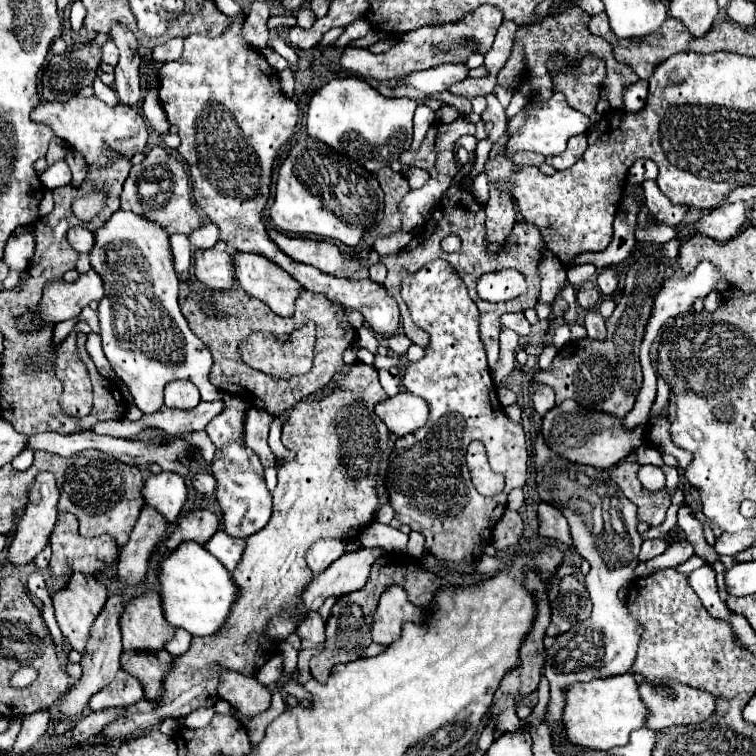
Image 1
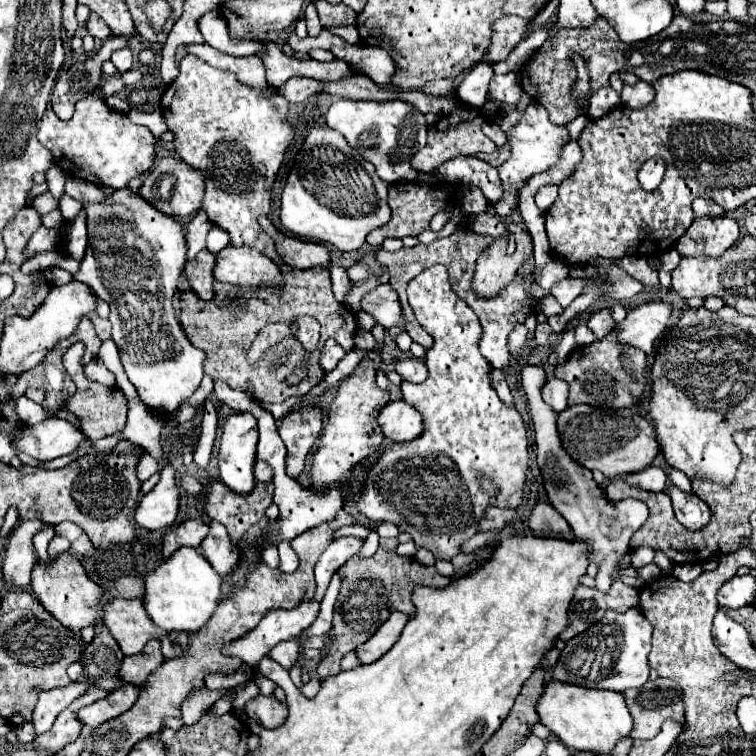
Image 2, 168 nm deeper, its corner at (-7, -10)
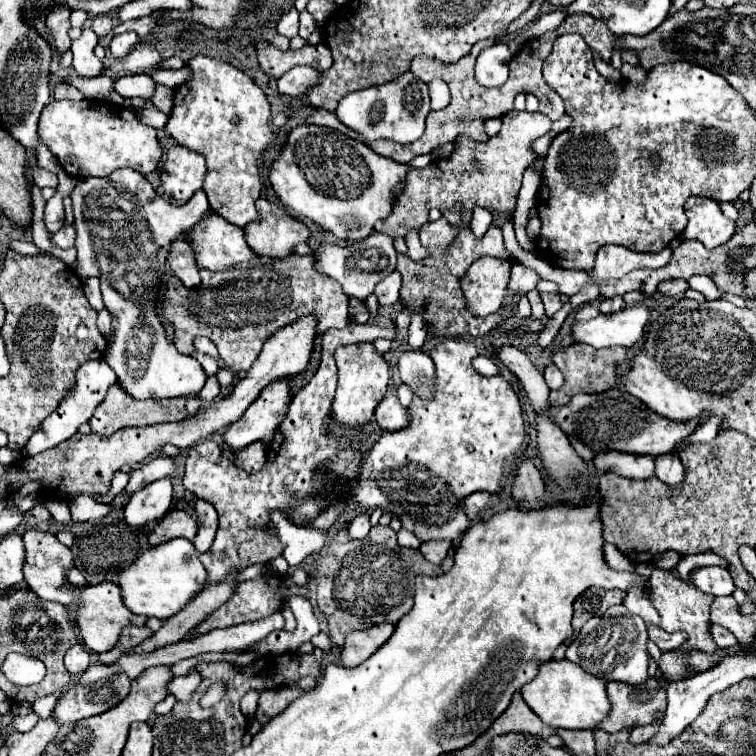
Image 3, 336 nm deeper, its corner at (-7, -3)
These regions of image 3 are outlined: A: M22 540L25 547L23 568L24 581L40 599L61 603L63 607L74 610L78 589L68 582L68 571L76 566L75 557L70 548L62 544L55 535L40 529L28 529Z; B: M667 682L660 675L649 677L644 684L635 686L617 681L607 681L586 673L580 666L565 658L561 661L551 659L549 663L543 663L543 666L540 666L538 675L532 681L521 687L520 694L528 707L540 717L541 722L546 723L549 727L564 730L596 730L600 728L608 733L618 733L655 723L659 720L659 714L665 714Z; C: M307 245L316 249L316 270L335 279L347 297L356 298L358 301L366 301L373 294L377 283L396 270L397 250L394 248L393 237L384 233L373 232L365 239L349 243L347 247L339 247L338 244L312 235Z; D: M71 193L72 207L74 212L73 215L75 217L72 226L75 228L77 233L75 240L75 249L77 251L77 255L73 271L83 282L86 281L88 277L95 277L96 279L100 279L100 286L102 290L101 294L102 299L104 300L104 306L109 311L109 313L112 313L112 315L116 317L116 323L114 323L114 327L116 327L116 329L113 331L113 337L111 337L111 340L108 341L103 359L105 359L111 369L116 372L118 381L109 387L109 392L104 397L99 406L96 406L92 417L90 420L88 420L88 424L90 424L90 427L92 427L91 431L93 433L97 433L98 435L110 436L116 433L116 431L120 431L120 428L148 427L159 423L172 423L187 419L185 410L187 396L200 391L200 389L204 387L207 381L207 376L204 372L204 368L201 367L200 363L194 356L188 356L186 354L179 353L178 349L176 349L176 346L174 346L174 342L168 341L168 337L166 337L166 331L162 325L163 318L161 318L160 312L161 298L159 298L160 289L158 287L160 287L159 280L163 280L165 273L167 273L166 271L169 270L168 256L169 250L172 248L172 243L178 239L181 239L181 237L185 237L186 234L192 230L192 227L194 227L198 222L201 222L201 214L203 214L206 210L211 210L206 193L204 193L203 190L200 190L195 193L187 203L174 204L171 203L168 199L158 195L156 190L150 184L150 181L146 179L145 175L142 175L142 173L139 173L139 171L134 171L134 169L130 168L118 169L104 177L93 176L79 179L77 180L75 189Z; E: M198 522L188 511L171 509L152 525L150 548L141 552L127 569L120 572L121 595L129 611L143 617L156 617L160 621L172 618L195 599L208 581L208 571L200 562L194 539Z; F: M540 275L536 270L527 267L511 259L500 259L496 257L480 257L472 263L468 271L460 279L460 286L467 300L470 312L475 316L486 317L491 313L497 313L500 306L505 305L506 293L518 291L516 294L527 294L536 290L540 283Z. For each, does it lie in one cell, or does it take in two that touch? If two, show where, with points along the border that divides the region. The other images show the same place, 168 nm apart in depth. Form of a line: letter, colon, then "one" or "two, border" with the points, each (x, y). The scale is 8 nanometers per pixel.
A: one
B: two, border (607, 681), (605, 691), (610, 699), (611, 709), (597, 727)
C: one
D: two, border (116, 382), (133, 397), (140, 399), (186, 396)
E: two, border (192, 542), (187, 538), (177, 537), (161, 542), (156, 546), (150, 546)
F: two, border (513, 262), (508, 271), (507, 283), (511, 291)

